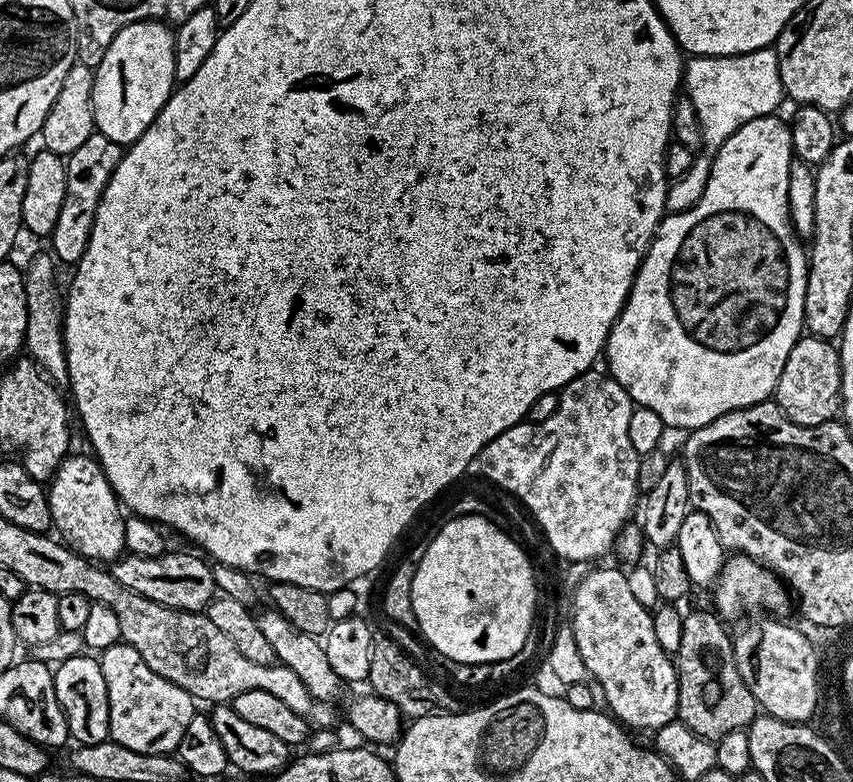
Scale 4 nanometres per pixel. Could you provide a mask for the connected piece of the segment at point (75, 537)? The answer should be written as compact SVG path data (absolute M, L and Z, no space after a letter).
M75 454L66 456L47 485L46 491L50 502L52 528L60 531L59 539L73 552L93 562L115 562L125 555L126 516L120 501L116 499L116 491L110 486L95 457Z

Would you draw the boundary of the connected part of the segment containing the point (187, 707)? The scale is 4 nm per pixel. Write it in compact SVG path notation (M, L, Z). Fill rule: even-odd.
M126 643L110 646L99 653L98 659L102 678L106 678L106 694L110 698L108 735L111 740L142 754L167 756L175 753L182 742L182 734L186 734L186 726L190 726L190 718L197 715L194 697L182 690L182 686L174 686L174 682L150 670L150 666L142 662L142 654Z

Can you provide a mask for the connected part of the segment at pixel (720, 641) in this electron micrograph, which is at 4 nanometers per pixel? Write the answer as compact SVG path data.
M715 611L687 613L682 622L682 643L678 645L678 650L674 654L676 673L680 679L677 717L686 726L690 726L694 734L713 742L731 732L747 729L758 715L758 705L752 693L752 685L742 678L742 674L738 674L734 640L733 637L728 637L724 627L726 627L725 621Z

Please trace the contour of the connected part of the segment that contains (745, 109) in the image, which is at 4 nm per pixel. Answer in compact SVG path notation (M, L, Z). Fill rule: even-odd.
M771 47L743 52L741 56L692 56L684 66L682 88L694 102L694 110L698 110L698 122L702 122L703 151L708 154L715 154L726 138L746 126L746 122L773 115L780 100L785 99L782 78L778 74L778 58Z

